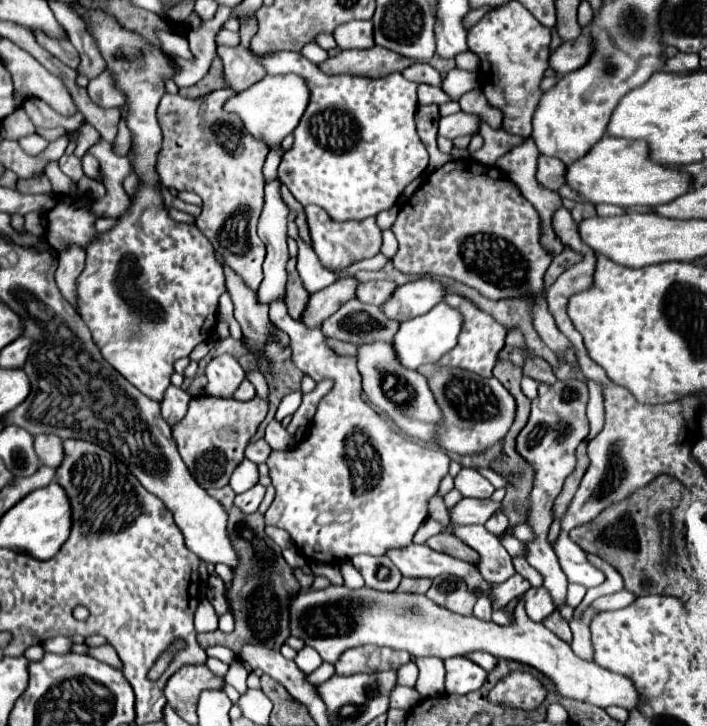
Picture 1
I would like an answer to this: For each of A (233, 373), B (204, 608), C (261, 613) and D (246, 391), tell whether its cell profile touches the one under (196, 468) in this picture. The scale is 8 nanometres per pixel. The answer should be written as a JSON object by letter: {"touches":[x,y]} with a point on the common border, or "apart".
{"A":{"touches":[218,396]},"B":"apart","C":{"touches":[217,487]},"D":{"touches":[245,400]}}

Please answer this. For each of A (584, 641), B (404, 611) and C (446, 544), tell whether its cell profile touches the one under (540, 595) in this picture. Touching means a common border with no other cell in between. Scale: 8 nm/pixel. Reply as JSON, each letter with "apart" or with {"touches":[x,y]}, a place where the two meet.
{"A":"apart","B":{"touches":[528,615]},"C":"apart"}

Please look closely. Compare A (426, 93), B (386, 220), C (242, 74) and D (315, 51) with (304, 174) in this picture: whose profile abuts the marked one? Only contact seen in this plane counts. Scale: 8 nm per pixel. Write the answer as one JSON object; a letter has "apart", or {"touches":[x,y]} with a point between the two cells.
{"A":{"touches":[417,95]},"B":{"touches":[386,209]},"C":{"touches":[263,65]},"D":{"touches":[308,59]}}

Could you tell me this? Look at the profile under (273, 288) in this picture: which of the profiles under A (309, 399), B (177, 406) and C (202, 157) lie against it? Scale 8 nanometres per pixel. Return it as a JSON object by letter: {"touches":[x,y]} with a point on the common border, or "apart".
{"A":"apart","B":"apart","C":{"touches":[261,238]}}

